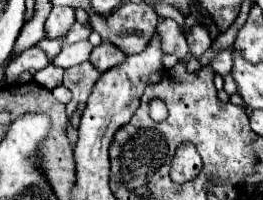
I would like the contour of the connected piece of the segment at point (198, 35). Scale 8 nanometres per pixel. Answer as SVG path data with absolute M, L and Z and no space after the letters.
M195 25L187 35L187 43L189 43L189 53L195 59L199 59L211 47L211 39L209 39L207 29L203 29L201 25Z

